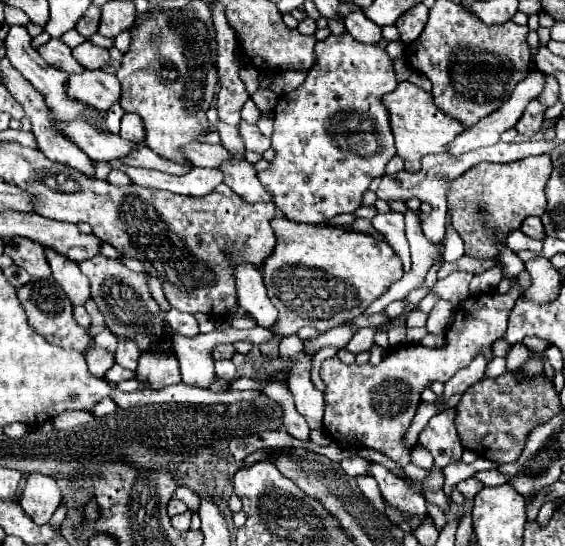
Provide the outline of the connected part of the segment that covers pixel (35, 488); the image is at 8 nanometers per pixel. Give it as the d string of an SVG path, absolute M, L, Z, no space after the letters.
M44 474L28 476L24 494L20 498L20 506L24 508L26 516L30 516L38 526L46 524L52 518L60 502L62 502L62 496L54 478Z

